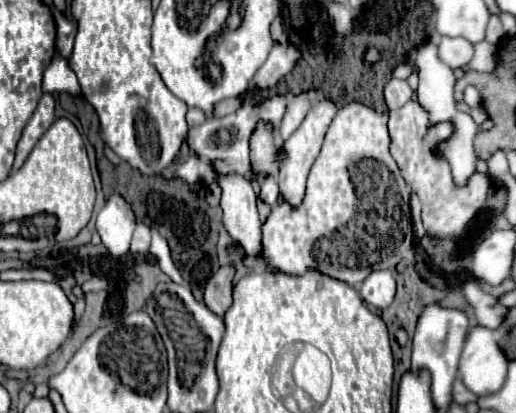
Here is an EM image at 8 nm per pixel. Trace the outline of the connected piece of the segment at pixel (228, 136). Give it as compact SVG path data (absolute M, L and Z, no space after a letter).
M273 96L269 100L263 100L261 104L245 104L237 108L233 114L223 118L207 118L201 126L189 130L187 144L189 148L203 160L211 162L211 166L217 170L217 174L247 174L249 172L249 134L253 132L253 126L259 118L271 120L273 126L281 124L281 118L285 114L285 98Z

